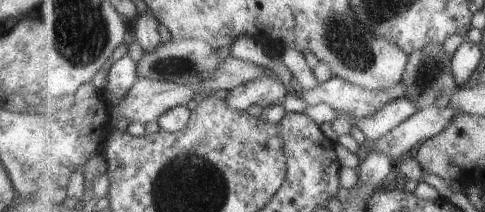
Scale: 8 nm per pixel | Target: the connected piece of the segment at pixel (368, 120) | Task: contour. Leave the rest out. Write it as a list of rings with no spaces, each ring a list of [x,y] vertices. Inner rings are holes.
[[[399,98],[392,100],[372,116],[366,116],[366,118],[354,116],[354,126],[359,126],[371,140],[380,140],[420,110],[418,102],[414,102],[412,98]]]

